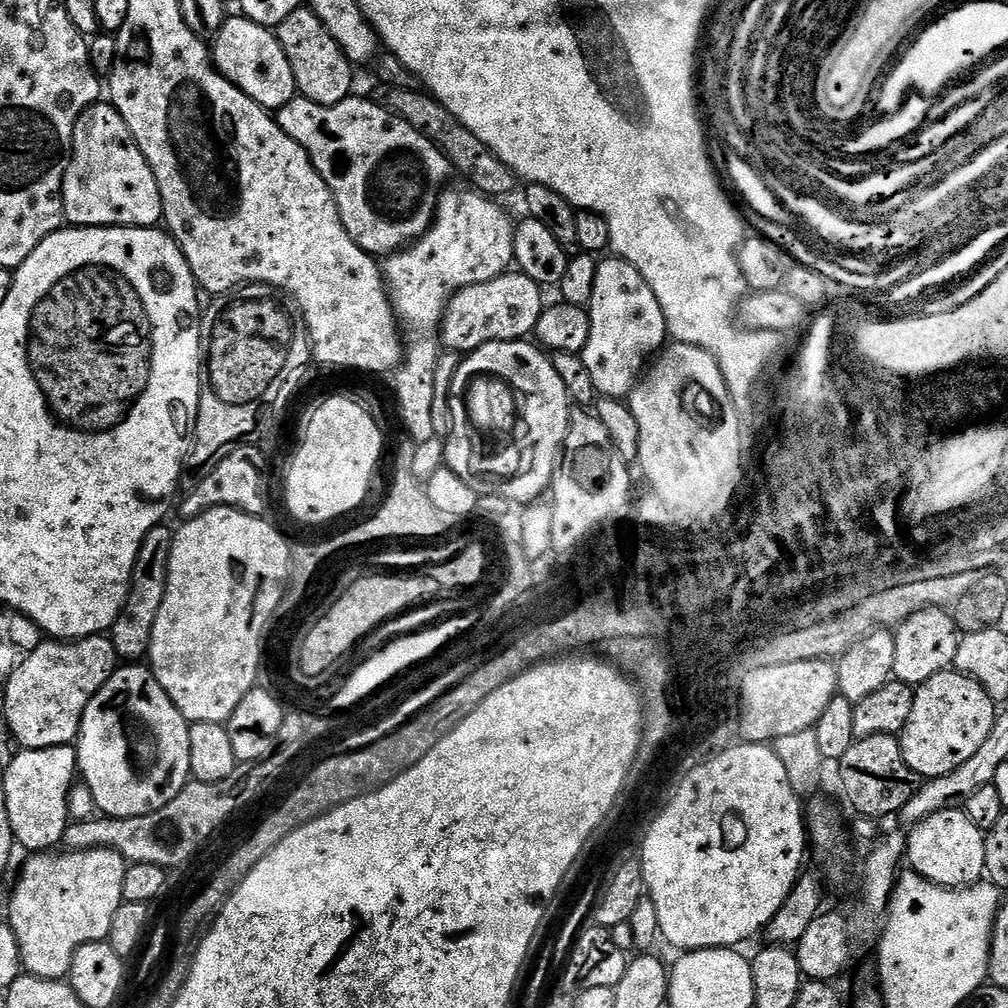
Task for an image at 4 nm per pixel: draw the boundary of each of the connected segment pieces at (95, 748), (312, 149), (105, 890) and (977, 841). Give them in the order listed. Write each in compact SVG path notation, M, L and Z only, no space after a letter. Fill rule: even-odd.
M124 666L98 690L84 711L80 734L75 741L79 775L88 783L92 800L108 818L125 820L131 816L145 816L169 804L190 782L190 724L162 690L156 675L144 666Z
M353 94L337 104L319 104L297 98L279 109L278 119L282 130L308 151L312 165L327 182L340 207L340 217L350 238L354 238L361 250L380 258L416 243L431 228L434 210L440 205L442 193L449 187L448 179L454 176L454 169L448 155L436 145L436 141L414 130L410 122L387 112L375 99L363 100L359 94ZM395 156L396 168L387 172L384 167Z
M91 848L85 852L45 850L27 857L20 881L8 904L8 920L20 947L23 971L30 976L47 980L64 980L68 975L74 954L82 946L98 944L109 939L111 924L124 903L124 883L128 864L121 852L109 848Z
M947 808L930 814L911 825L906 836L906 860L911 871L917 872L933 883L946 888L967 888L978 884L985 875L985 833L960 808Z

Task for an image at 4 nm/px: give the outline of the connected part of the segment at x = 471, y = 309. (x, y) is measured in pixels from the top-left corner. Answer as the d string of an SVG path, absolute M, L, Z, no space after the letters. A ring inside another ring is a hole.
M509 270L490 282L466 286L452 296L444 312L443 347L467 354L495 340L523 340L531 337L546 307L546 299L540 292L543 292L541 285L519 270Z

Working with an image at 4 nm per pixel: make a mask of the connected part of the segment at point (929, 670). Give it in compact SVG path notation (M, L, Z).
M928 608L906 618L903 624L895 629L894 635L896 638L895 679L901 684L919 686L934 678L934 674L949 671L955 665L962 632L951 611Z

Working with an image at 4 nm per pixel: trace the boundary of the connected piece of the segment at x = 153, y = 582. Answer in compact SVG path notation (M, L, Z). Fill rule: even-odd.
M167 526L152 528L142 542L142 550L138 554L138 562L132 575L132 588L128 591L126 602L110 629L112 645L121 661L143 661L147 657L149 646L152 645L154 622L158 618L158 610L162 610L162 598L166 598L168 560L173 535L171 527L169 529Z

